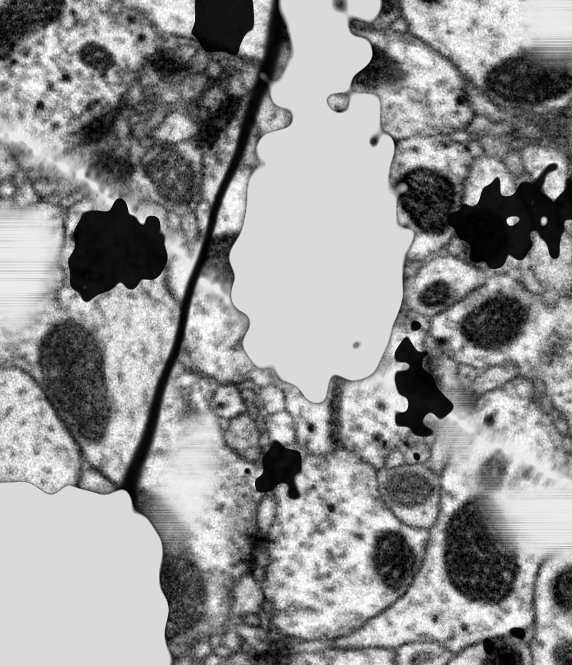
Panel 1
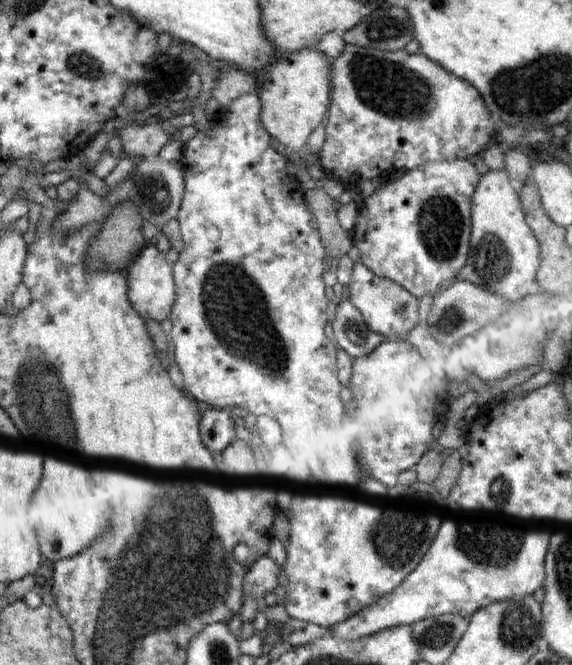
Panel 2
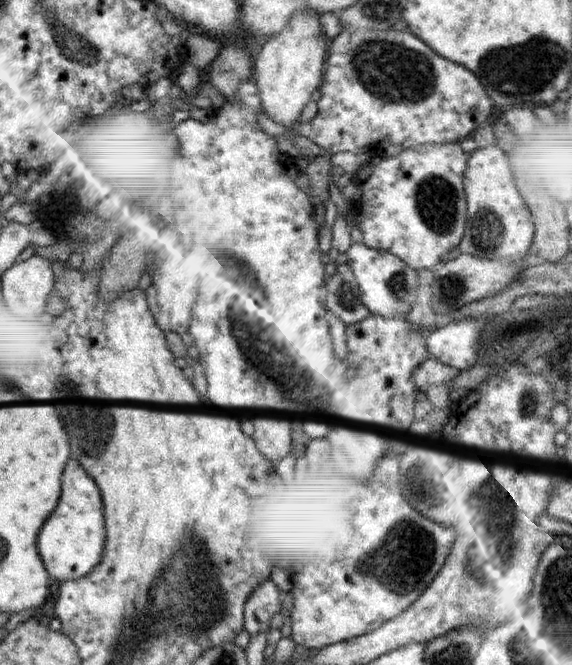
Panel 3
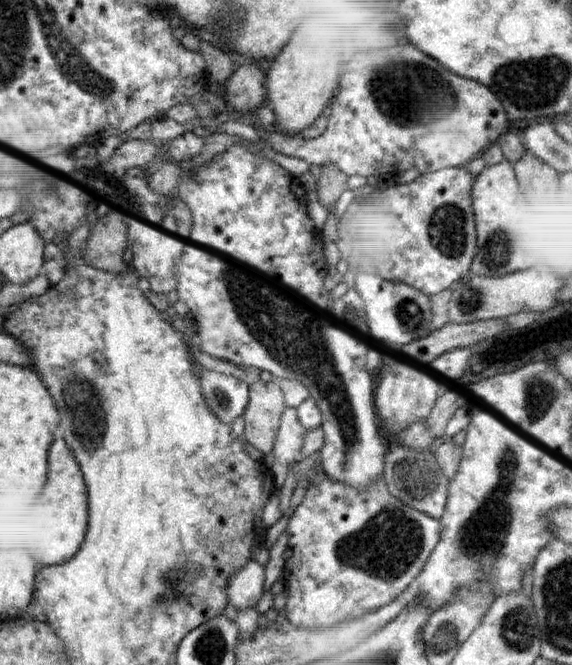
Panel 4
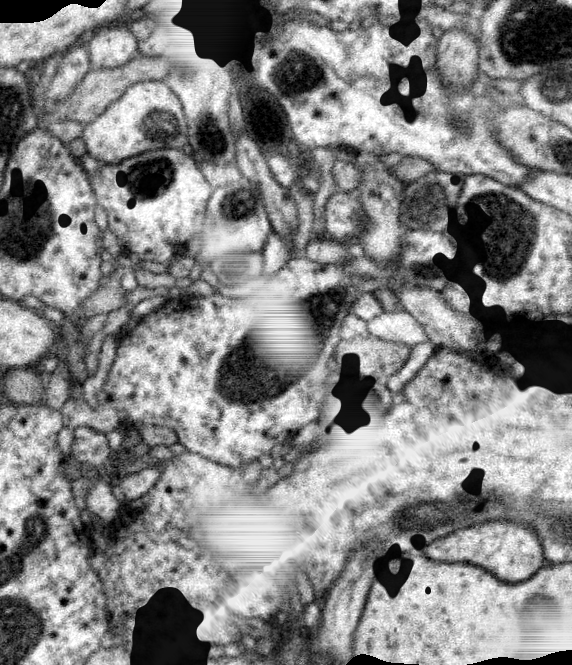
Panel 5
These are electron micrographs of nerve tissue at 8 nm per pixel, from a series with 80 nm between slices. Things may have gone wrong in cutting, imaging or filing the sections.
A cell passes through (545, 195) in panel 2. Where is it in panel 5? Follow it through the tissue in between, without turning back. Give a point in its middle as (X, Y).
(112, 45)

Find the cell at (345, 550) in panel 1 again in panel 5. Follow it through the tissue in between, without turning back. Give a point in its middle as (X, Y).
(519, 262)

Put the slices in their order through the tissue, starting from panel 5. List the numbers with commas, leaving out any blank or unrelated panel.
5, 4, 3, 2, 1

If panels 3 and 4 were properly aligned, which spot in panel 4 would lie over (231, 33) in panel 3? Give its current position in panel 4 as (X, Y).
(242, 52)

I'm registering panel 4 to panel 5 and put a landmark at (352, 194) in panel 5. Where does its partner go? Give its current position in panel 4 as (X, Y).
(432, 403)

